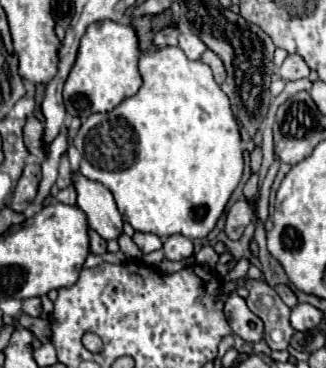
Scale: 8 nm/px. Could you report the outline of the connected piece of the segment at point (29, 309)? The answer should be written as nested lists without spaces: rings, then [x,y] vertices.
[[[39,297],[25,299],[25,309],[23,309],[23,313],[31,315],[31,317],[39,317],[41,311],[43,311],[43,307],[41,307],[41,299],[39,299]]]

